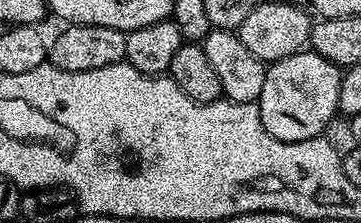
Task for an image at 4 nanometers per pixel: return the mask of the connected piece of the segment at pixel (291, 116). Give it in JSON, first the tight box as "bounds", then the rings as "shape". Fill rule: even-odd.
{"bounds":[257,51,343,141],"shape":[[[304,51],[297,55],[289,55],[289,59],[270,62],[265,75],[265,87],[261,87],[261,95],[257,102],[265,131],[269,131],[269,135],[273,135],[279,141],[304,141],[320,136],[324,132],[323,128],[339,113],[342,82],[343,73],[340,66],[313,51]]]}

